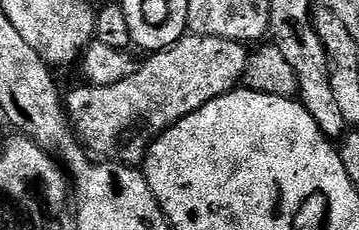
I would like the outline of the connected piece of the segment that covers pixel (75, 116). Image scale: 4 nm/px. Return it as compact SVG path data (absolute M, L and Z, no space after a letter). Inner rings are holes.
M185 34L176 44L146 55L133 73L111 86L80 86L67 96L70 121L94 153L137 166L153 141L207 102L234 91L244 81L250 49L238 40Z

